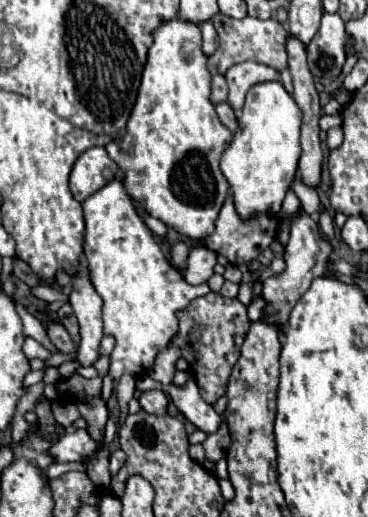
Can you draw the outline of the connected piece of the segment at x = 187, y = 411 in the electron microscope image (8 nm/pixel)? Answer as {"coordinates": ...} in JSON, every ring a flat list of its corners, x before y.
{"coordinates":[[145,377,136,382,136,389,139,391,162,390,173,399,173,403,177,405,177,409,197,429,201,429,205,433,215,433,221,427,221,423,223,423,223,417,219,413,215,413,215,409,201,399,195,379,189,379,183,387,175,387,175,385,162,385,150,377]]}

